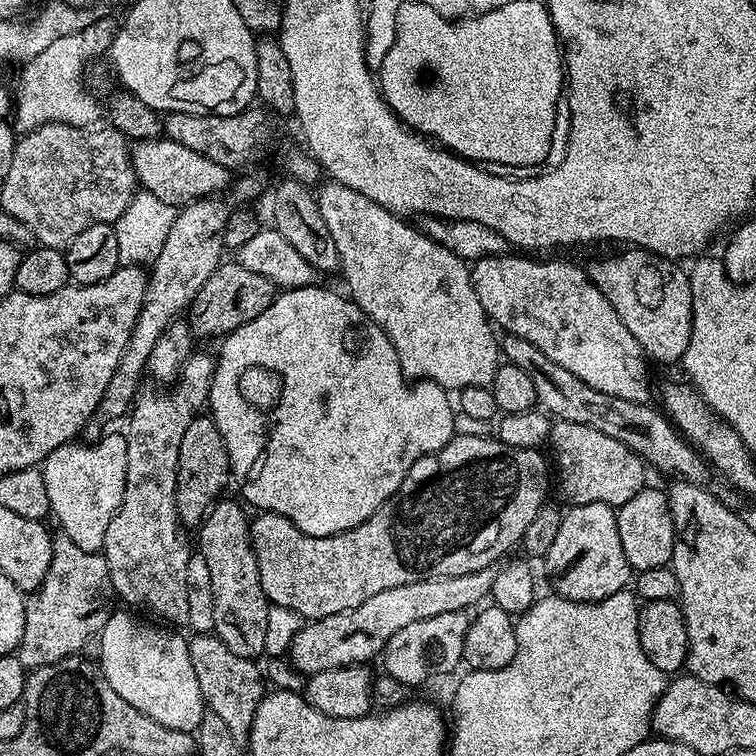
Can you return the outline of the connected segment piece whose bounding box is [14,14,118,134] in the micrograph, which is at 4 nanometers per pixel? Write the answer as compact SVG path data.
M109 14L84 30L78 30L76 34L57 38L42 54L19 69L20 85L16 88L16 96L14 92L14 128L17 133L23 134L50 122L94 124L101 119L102 104L88 93L84 85L84 60L90 59L92 52L99 48L104 50L111 45L118 27L118 20L114 16Z

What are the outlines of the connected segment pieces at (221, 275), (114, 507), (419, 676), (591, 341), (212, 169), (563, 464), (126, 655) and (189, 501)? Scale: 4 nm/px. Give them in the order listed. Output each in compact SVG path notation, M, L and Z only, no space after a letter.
M222 262L214 270L214 274L210 274L210 278L206 278L206 286L202 286L202 290L198 290L198 294L192 300L192 307L186 313L186 319L192 328L193 337L200 336L217 336L223 338L228 333L238 330L238 326L242 326L246 322L254 322L254 318L258 318L258 314L262 314L262 310L266 310L266 306L270 306L278 295L278 289L275 284L270 282L270 278L264 278L262 274L254 274L254 270L246 270L246 266L235 262Z
M101 435L100 439L91 442L69 442L58 446L44 459L42 471L46 482L46 494L50 497L51 515L56 516L59 531L65 532L70 542L75 542L81 550L100 552L106 542L106 530L122 506L122 494L126 486L126 442L127 435Z
M463 611L422 618L422 622L410 622L410 626L398 630L398 634L391 635L386 642L382 653L383 671L390 678L398 678L398 682L415 686L427 682L428 664L436 672L452 672L461 667L469 619L469 613Z
M483 256L471 265L478 302L493 325L530 342L550 362L558 362L594 390L626 402L649 403L653 399L649 357L587 271L564 260L536 261L524 256Z
M167 138L138 140L130 151L139 187L150 194L158 194L167 204L183 206L193 200L212 198L223 193L220 191L228 184L229 169L218 166L218 162L210 162L210 158L202 158L202 154L194 154L194 150L182 146L182 142Z
M565 420L555 421L551 428L548 448L549 451L550 449L552 450L552 456L550 452L550 460L554 471L554 492L557 492L559 498L566 502L565 505L588 505L590 502L602 502L604 505L610 505L617 508L628 502L634 494L640 493L641 490L647 485L648 480L646 480L646 471L648 470L641 457L637 455L636 452L629 450L624 443L618 442L617 439L610 438L609 435L602 434L601 431L595 430L594 427L584 426L582 423L566 422Z
M113 611L99 634L102 654L98 667L106 682L110 682L114 691L122 694L134 710L142 710L142 714L154 718L154 722L174 730L195 733L206 707L198 678L194 676L193 663L190 662L189 641L176 633L179 631L155 623L143 624L139 615L128 612Z
M197 414L190 422L190 426L186 426L186 435L182 438L182 450L178 454L178 482L176 483L176 505L178 506L178 514L180 515L181 525L193 526L199 525L207 516L208 511L212 508L217 500L221 499L223 490L227 484L230 484L230 458L226 450L226 442L222 438L222 434L218 434L218 426L212 421L211 415Z

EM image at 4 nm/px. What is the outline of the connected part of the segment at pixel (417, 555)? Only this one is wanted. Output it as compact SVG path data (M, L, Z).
M453 435L452 441L446 446L442 446L442 450L418 458L418 462L414 462L414 466L410 466L402 486L398 486L398 490L394 490L392 497L378 510L374 510L374 514L370 518L366 518L366 522L350 529L349 532L339 532L333 536L306 534L302 530L298 530L298 526L294 526L294 522L290 522L282 514L260 512L256 516L253 515L248 529L252 539L252 549L258 558L258 574L262 578L262 590L266 594L269 605L286 606L286 610L294 610L299 616L304 617L305 621L321 620L330 614L338 614L350 610L354 606L362 606L362 602L366 602L366 598L371 598L381 590L390 590L390 586L406 586L410 582L418 582L422 578L431 576L470 574L474 570L493 567L501 559L499 556L503 552L510 551L515 544L517 547L523 541L526 526L530 526L534 514L538 514L538 510L546 503L544 495L550 492L550 464L545 453L544 456L542 453L543 451L534 448L511 448L503 444L499 438L493 438L491 435L484 437Z

